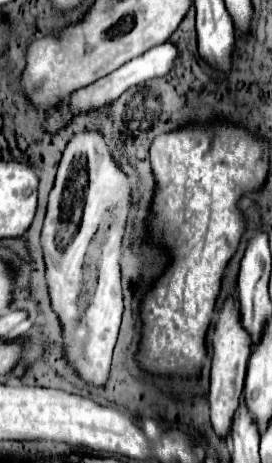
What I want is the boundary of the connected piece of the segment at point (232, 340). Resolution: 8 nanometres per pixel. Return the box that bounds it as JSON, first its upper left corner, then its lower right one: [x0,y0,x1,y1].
[209,298,251,440]

